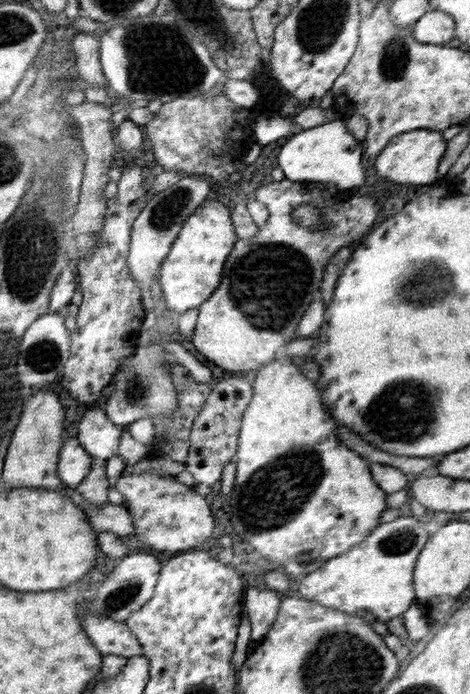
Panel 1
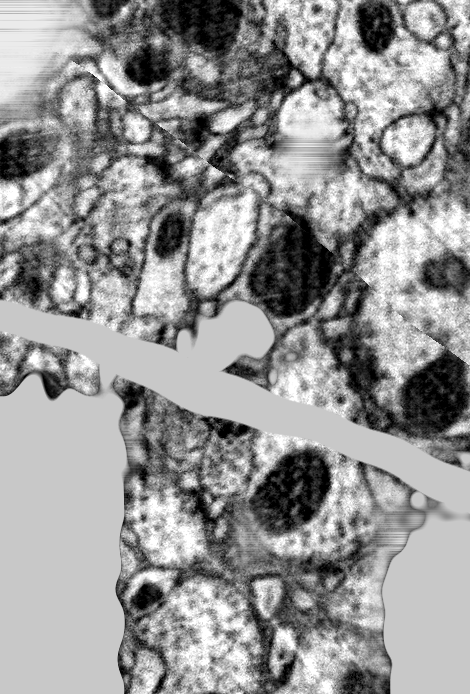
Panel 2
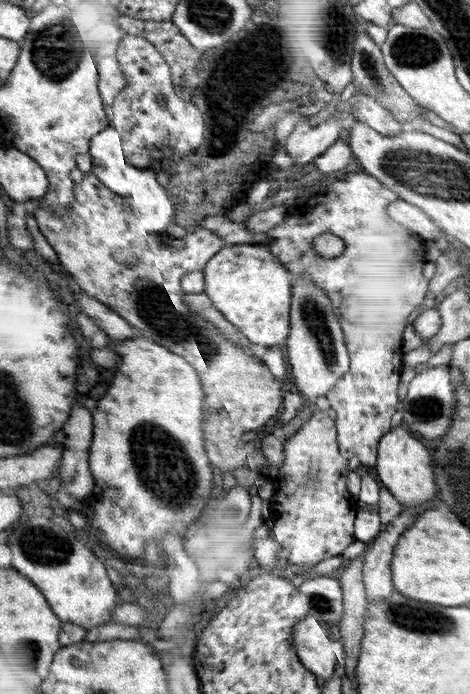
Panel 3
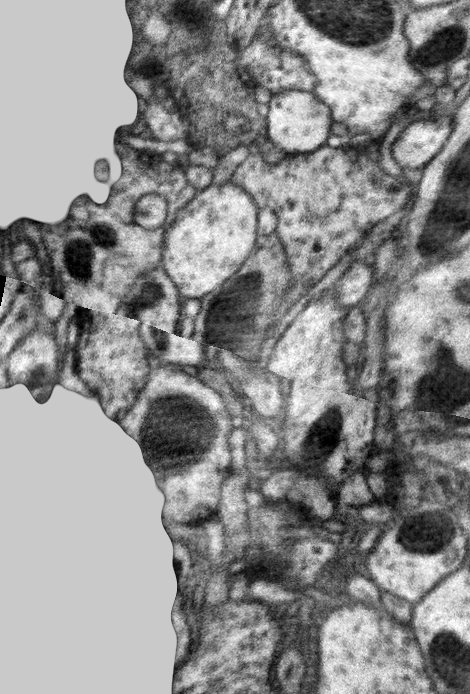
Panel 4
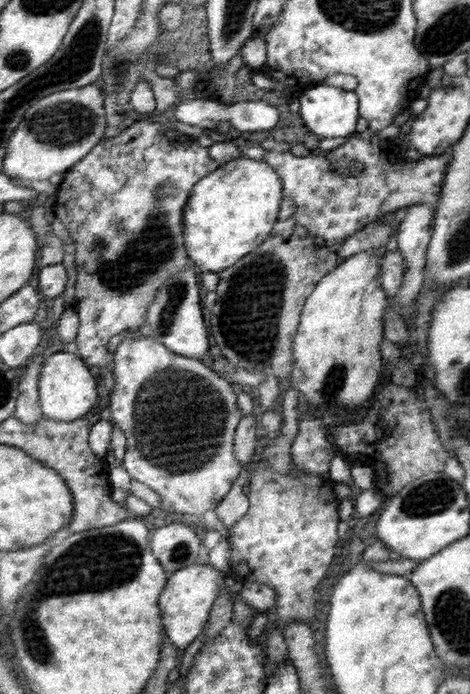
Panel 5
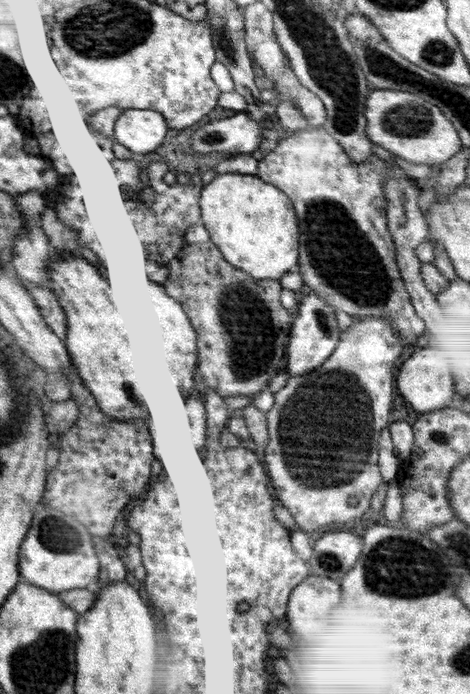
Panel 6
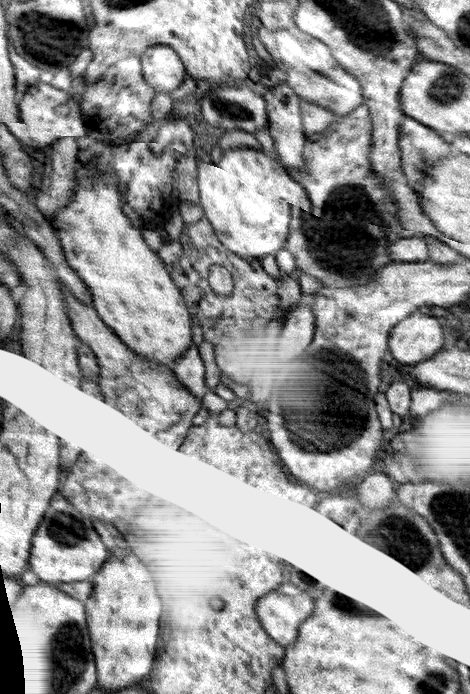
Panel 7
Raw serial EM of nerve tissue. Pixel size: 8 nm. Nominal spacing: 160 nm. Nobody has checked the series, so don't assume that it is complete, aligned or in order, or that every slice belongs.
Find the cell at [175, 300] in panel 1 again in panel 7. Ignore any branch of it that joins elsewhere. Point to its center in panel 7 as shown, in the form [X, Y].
[238, 195]

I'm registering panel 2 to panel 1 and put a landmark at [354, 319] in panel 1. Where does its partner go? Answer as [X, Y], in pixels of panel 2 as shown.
[371, 305]

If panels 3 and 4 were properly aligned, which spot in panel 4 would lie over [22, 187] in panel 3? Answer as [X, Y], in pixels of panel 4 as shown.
[407, 159]

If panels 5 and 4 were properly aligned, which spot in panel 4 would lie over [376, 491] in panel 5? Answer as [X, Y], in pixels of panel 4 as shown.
[378, 517]

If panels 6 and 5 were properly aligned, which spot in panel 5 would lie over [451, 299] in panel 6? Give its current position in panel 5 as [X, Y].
[42, 304]

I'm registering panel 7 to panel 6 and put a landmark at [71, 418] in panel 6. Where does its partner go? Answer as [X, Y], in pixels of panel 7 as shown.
[106, 381]

